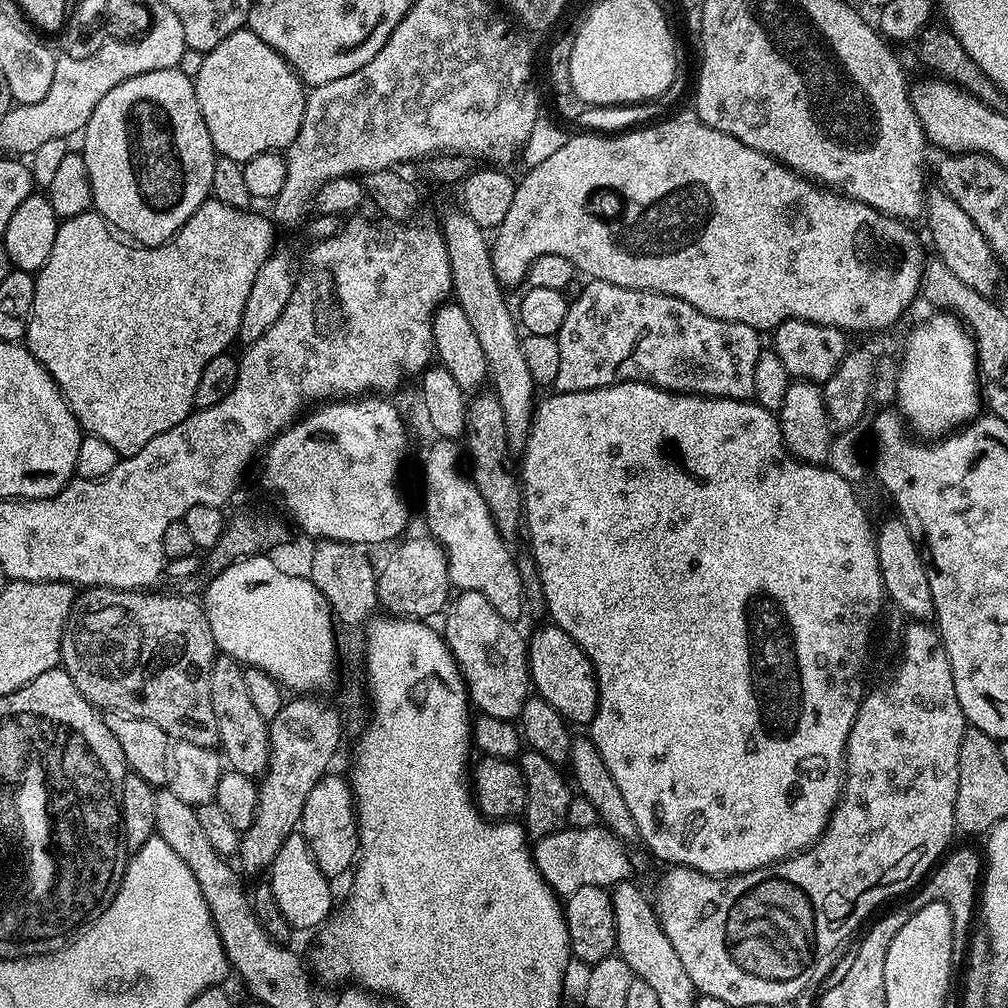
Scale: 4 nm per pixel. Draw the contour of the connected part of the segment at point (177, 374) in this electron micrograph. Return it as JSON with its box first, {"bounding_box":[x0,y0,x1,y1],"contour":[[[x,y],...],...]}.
{"bounding_box":[26,198,277,458],"contour":[[[209,198],[202,206],[198,206],[198,210],[194,210],[194,214],[190,214],[190,218],[174,233],[172,239],[154,248],[137,246],[121,238],[113,231],[108,221],[95,210],[83,212],[69,220],[59,221],[54,238],[54,250],[50,250],[50,258],[46,258],[40,271],[35,273],[38,287],[34,290],[34,306],[28,323],[26,347],[33,358],[54,378],[81,429],[89,436],[106,438],[106,442],[114,446],[114,450],[121,458],[138,454],[138,450],[142,450],[142,446],[146,446],[150,438],[166,434],[166,430],[178,426],[178,422],[182,422],[193,412],[198,378],[202,378],[206,362],[210,362],[210,358],[218,358],[218,354],[228,352],[232,340],[234,344],[239,337],[242,309],[246,306],[246,298],[250,295],[250,286],[254,286],[258,270],[274,251],[272,243],[276,240],[275,230],[277,231],[267,215],[259,216],[252,211],[226,206],[215,198]]]}

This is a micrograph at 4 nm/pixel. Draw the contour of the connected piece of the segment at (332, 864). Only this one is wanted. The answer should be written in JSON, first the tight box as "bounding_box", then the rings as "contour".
{"bounding_box":[298,774,360,877],"contour":[[[325,774],[318,782],[314,782],[314,790],[306,797],[306,806],[302,806],[302,818],[298,829],[299,835],[306,838],[306,846],[310,846],[310,854],[314,854],[314,862],[318,862],[318,870],[326,877],[351,873],[358,859],[360,850],[360,832],[356,826],[356,806],[351,795],[351,785],[340,776]]]}

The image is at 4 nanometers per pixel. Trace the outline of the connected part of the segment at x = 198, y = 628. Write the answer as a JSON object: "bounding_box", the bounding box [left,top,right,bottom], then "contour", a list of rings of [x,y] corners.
{"bounding_box":[60,586,220,748],"contour":[[[88,586],[84,592],[72,601],[72,612],[68,615],[68,625],[64,628],[62,642],[60,643],[60,664],[64,672],[74,678],[74,686],[91,702],[98,710],[105,713],[119,712],[122,716],[134,718],[146,718],[146,722],[154,722],[166,735],[169,741],[194,742],[194,746],[206,746],[216,748],[220,743],[218,734],[218,722],[214,718],[214,706],[210,706],[210,670],[218,655],[218,649],[214,642],[214,634],[210,630],[210,622],[206,618],[203,607],[184,596],[163,596],[160,590],[125,590],[123,588],[102,588]]]}

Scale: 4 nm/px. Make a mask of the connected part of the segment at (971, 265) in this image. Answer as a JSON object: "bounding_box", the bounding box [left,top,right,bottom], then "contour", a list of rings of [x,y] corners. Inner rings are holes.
{"bounding_box":[926,186,1000,294],"contour":[[[936,186],[926,196],[926,221],[928,220],[928,236],[936,243],[935,255],[943,260],[951,274],[968,284],[971,290],[985,294],[995,294],[1000,288],[1000,264],[992,255],[992,248],[986,242],[982,230],[974,226],[968,219],[966,210],[954,202],[954,198],[944,195],[944,189]]]}

